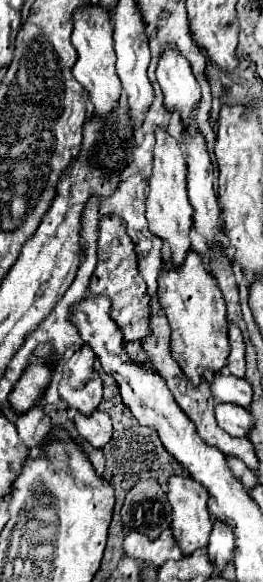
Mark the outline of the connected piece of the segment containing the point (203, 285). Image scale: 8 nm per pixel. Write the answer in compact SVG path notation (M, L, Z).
M190 251L182 267L172 267L170 271L166 271L166 267L162 269L160 303L172 327L172 355L186 377L192 381L192 385L198 387L204 379L204 373L222 371L228 365L230 355L224 297L212 275L206 271L204 261L198 253Z

